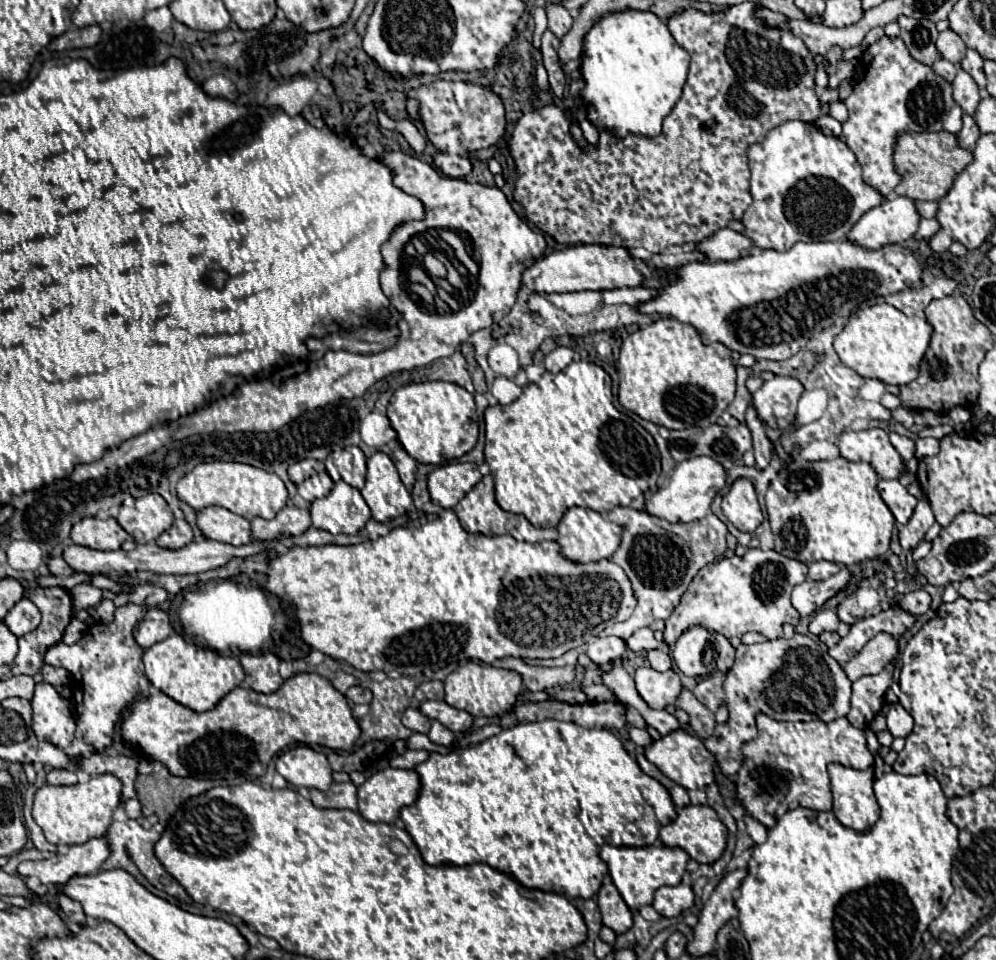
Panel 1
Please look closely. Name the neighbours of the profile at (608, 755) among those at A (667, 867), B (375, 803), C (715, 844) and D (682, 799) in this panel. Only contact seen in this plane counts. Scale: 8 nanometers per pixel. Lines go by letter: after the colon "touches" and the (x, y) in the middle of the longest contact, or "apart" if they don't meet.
A: touches (619, 846)
B: touches (416, 796)
C: touches (666, 824)
D: touches (671, 799)

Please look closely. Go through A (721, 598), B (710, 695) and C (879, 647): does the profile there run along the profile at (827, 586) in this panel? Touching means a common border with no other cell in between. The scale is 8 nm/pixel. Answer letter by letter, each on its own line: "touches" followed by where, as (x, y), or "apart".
A: touches (791, 596)
B: apart
C: apart

